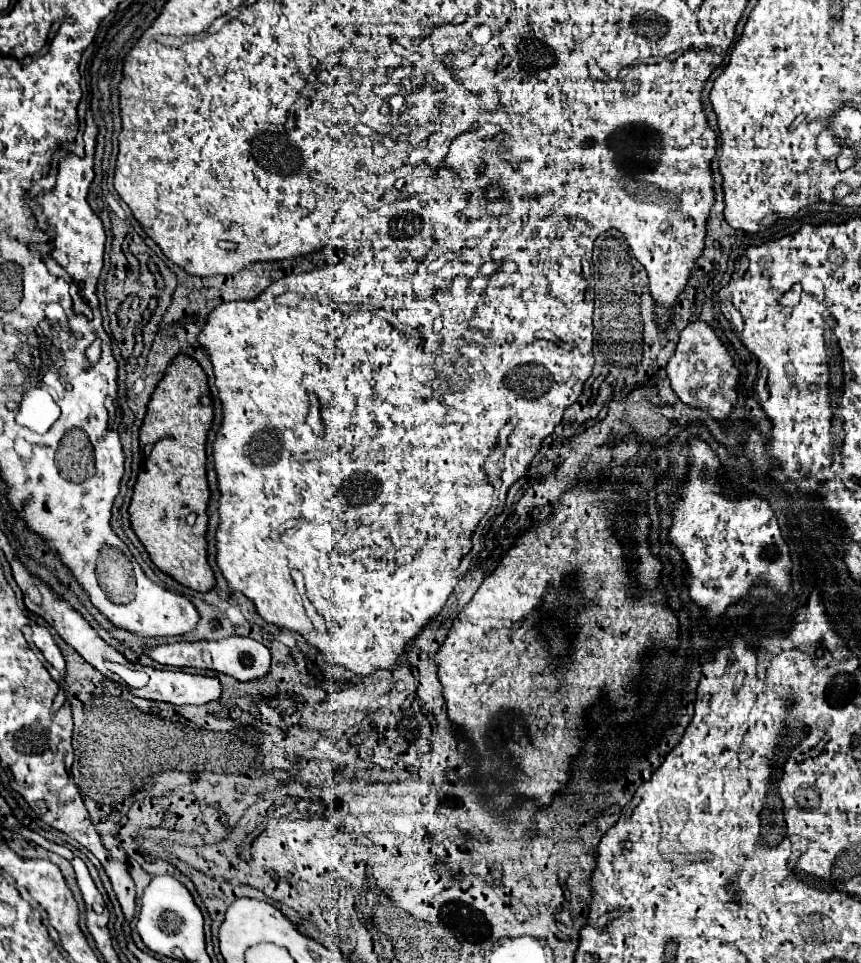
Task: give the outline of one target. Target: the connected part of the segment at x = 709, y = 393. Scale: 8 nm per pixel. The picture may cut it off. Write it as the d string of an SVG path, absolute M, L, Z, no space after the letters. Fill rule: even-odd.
M692 322L682 330L676 354L670 358L666 372L672 382L672 390L684 404L706 410L720 426L726 426L730 410L738 398L736 386L740 380L740 370L734 366L726 344L706 322Z

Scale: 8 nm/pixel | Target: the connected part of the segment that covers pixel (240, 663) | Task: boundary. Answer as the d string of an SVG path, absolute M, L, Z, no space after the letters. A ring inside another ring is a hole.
M230 636L218 642L174 642L174 644L162 644L152 650L146 650L146 654L164 666L176 666L176 668L198 668L198 670L214 670L228 674L236 678L238 682L250 682L268 676L270 672L270 652L264 644L244 638L244 636Z

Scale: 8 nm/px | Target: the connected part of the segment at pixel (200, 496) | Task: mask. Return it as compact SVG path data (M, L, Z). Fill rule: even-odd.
M178 354L166 368L164 378L152 392L152 398L146 408L146 416L144 416L144 422L140 428L140 446L144 452L144 466L138 474L136 484L134 484L134 496L132 496L132 502L128 508L130 526L136 532L136 536L140 538L146 552L150 554L152 564L158 570L162 570L164 574L172 576L176 582L180 582L192 590L198 590L198 592L208 592L214 586L214 574L206 562L206 540L204 540L204 532L206 532L206 524L208 524L206 504L210 498L206 470L204 470L204 466L206 466L204 444L206 444L206 434L210 430L214 412L212 412L212 406L206 408L198 402L206 394L208 394L208 380L206 380L206 374L202 372L200 364L186 354ZM188 512L198 514L194 526L186 524Z

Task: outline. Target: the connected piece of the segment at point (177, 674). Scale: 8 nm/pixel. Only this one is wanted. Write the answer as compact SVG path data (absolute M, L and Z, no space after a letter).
M140 668L148 674L148 684L138 690L130 690L138 698L168 702L176 706L192 704L202 706L220 698L220 682L214 676L188 674L180 670L156 670L156 668Z

